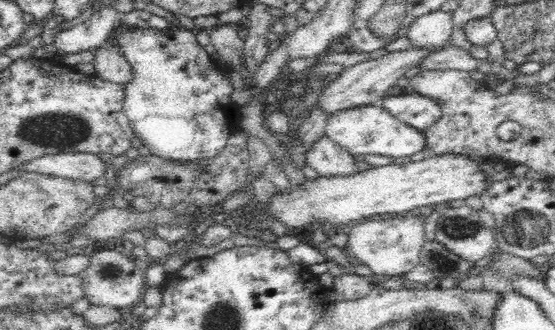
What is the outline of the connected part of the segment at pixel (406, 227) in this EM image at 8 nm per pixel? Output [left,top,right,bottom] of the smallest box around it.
[348,216,426,280]

